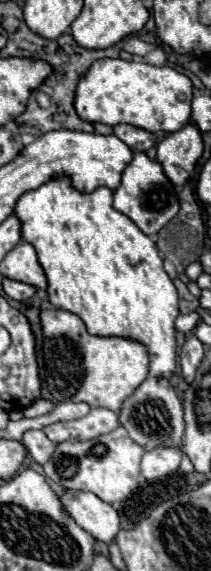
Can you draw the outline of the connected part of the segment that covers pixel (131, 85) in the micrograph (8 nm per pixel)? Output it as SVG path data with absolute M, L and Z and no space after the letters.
M101 58L95 60L79 80L73 106L79 118L91 124L103 122L115 126L125 122L149 132L175 132L189 122L191 100L191 80L169 66L151 66L135 60L127 62L121 58Z

